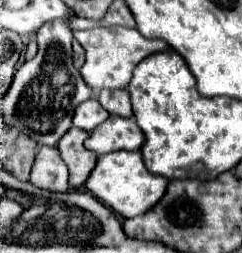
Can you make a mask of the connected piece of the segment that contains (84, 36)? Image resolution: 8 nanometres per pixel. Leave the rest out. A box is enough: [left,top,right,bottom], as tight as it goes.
[74,27,168,91]

